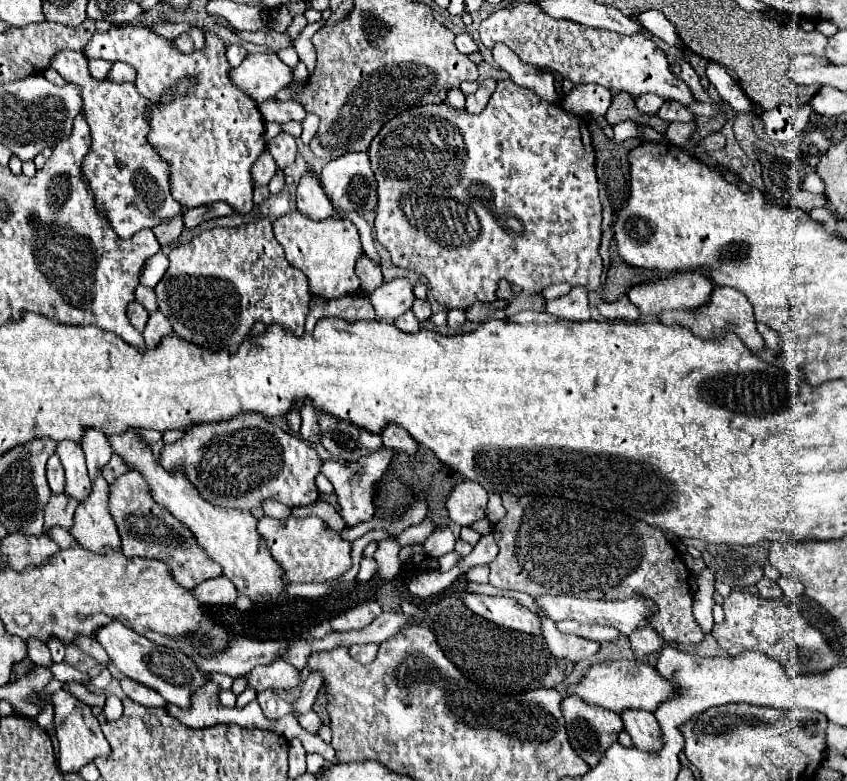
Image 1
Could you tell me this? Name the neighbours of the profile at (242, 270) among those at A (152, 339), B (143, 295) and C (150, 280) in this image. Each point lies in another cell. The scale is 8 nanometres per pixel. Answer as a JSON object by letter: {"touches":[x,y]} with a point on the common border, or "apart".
{"A":{"touches":[167,320]},"B":{"touches":[155,298]},"C":{"touches":[164,272]}}

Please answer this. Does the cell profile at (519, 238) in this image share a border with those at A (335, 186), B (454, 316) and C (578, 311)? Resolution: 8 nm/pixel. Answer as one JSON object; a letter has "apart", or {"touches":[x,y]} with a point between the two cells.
{"A":{"touches":[374,177]},"B":{"touches":[455,308]},"C":{"touches":[582,286]}}

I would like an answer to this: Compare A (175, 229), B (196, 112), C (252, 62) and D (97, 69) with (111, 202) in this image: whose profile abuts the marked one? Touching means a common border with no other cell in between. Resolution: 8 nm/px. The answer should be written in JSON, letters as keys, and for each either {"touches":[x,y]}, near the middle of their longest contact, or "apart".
{"A":{"touches":[167,220]},"B":{"touches":[155,147]},"C":"apart","D":{"touches":[93,75]}}

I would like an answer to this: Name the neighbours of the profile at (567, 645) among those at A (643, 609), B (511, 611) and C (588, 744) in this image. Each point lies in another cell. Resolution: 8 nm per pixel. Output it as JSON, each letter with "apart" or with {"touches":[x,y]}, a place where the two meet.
{"A":{"touches":[549,618]},"B":{"touches":[539,626]},"C":"apart"}

